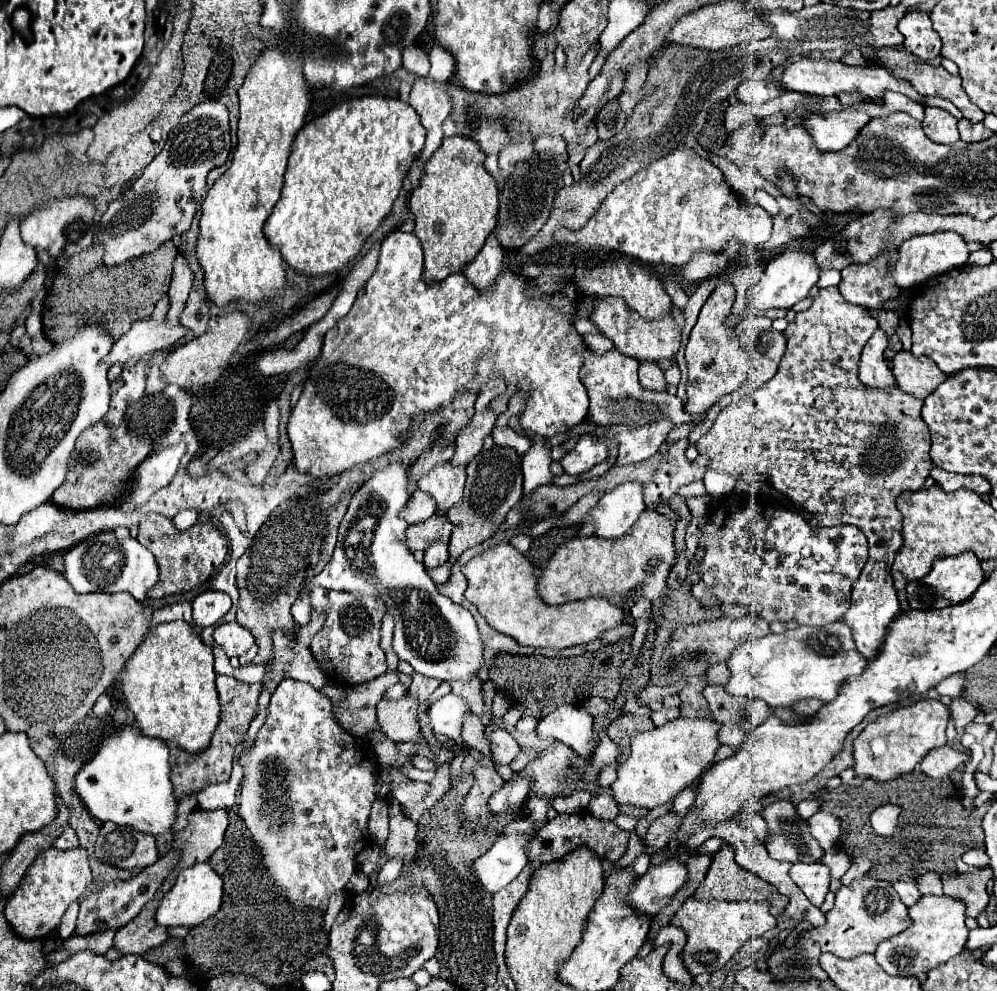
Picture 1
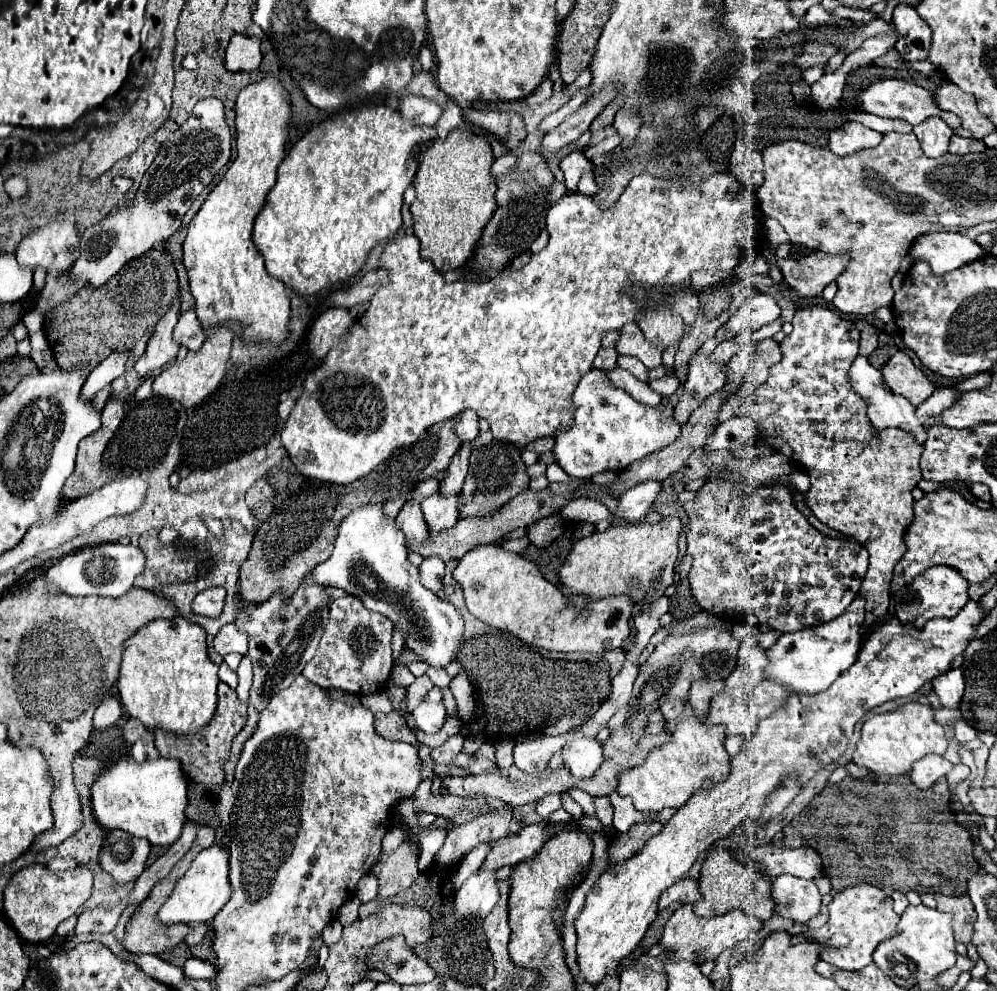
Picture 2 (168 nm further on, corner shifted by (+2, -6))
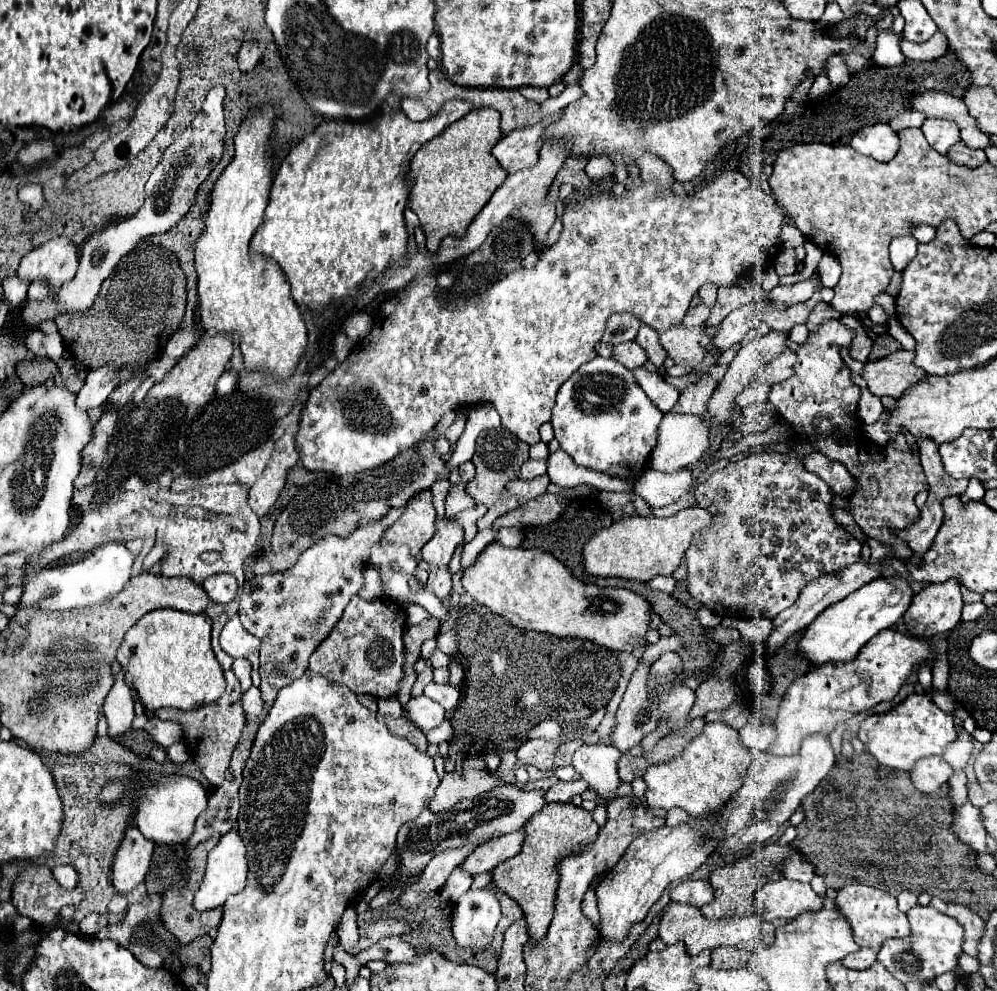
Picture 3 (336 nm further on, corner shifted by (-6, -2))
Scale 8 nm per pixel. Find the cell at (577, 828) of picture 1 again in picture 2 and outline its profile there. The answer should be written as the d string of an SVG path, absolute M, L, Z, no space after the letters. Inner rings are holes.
M545 822L523 826L521 832L505 836L497 842L493 842L493 848L483 860L483 870L495 870L501 866L515 866L523 860L533 858L539 848L547 842L551 832L547 830Z

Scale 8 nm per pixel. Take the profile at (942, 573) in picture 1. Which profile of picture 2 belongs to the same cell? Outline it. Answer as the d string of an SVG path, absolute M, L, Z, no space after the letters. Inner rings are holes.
M933 566L895 592L895 616L901 624L911 624L915 628L923 628L931 618L953 618L969 600L967 586L969 582L957 570L949 566Z

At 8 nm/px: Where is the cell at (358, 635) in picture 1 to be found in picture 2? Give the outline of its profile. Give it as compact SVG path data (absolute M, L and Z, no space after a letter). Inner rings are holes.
M345 596L331 604L329 624L315 656L303 668L303 676L327 690L341 690L351 694L381 692L393 668L391 654L393 622L387 616L367 610L359 598Z

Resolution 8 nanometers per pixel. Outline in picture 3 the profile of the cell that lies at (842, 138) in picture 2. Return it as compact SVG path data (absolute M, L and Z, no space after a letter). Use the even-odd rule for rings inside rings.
M873 124L855 132L849 146L877 162L889 162L899 150L899 138L889 124Z

